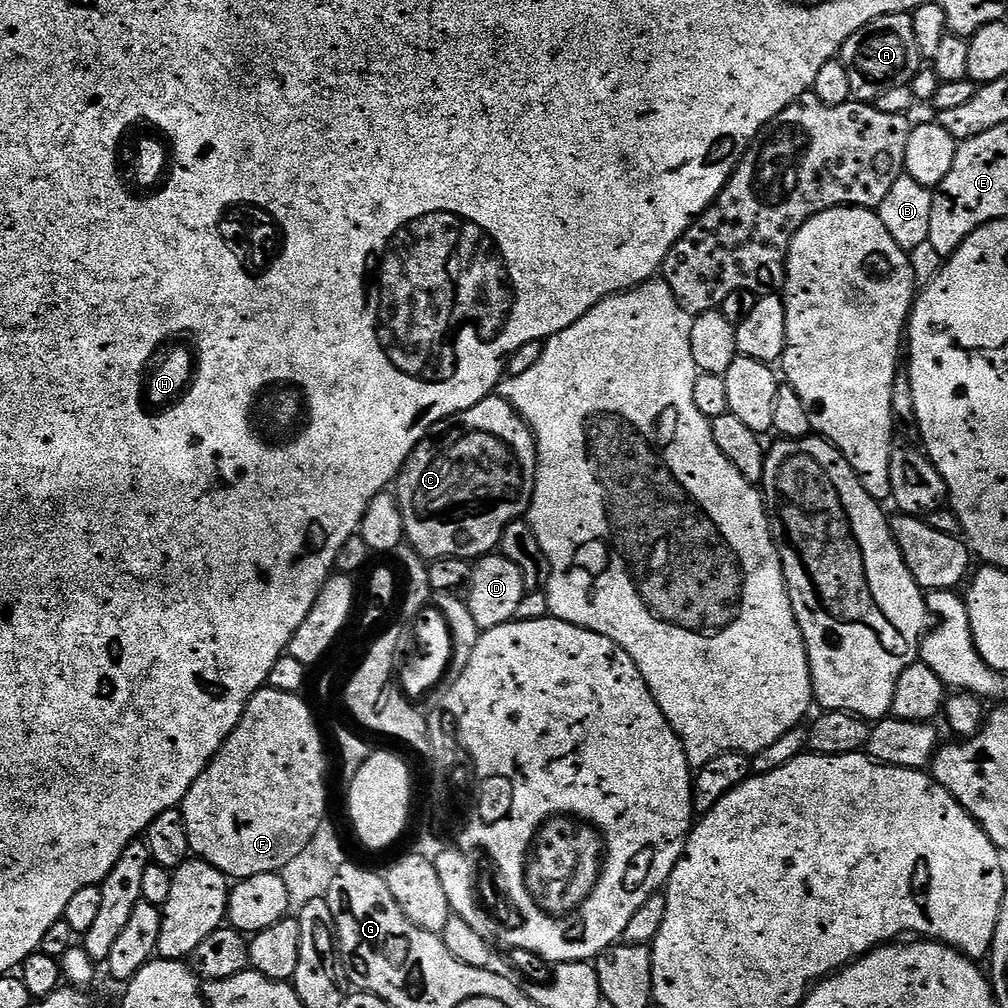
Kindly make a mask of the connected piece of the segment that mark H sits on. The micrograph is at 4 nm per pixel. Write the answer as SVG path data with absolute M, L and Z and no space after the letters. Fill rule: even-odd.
M180 328L180 332L160 336L156 348L148 352L148 360L140 364L140 380L136 380L136 404L140 407L140 416L147 420L164 420L164 416L176 412L176 408L192 396L196 380L200 380L200 364L204 364L204 348L200 348L200 336L196 336L192 328Z

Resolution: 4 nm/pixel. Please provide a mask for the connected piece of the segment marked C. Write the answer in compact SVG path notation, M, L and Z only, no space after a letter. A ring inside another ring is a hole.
M493 394L478 402L470 410L459 412L457 416L449 416L447 420L440 421L423 440L417 444L416 449L409 454L407 462L401 470L398 483L394 488L394 495L400 502L402 518L404 519L404 534L407 543L411 544L425 561L431 562L457 556L469 562L481 556L497 551L502 534L508 524L521 519L532 506L532 496L538 490L538 438L532 432L532 425L525 420L521 413L505 397Z

